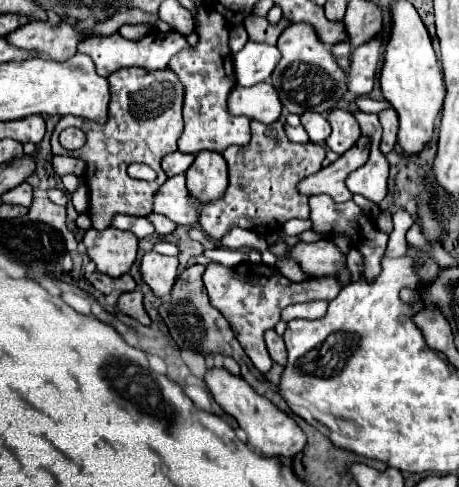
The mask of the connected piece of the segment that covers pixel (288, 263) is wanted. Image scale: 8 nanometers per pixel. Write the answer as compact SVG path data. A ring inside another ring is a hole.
M277 260L277 270L285 276L285 278L289 278L291 282L303 282L303 280L307 280L307 278L311 278L309 274L305 274L303 270L301 270L301 266L295 262L295 260Z

